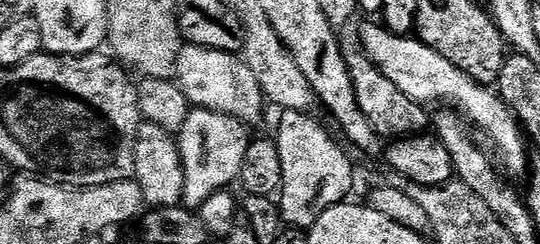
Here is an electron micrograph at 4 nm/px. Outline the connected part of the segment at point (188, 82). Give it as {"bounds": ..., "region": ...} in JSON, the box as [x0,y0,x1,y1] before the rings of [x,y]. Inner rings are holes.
{"bounds":[174,44,266,126],"region":[[[188,44],[180,50],[174,79],[193,109],[205,108],[211,112],[221,112],[249,126],[255,126],[264,116],[266,101],[262,86],[258,84],[258,78],[254,78],[250,66],[246,66],[239,55]]]}

